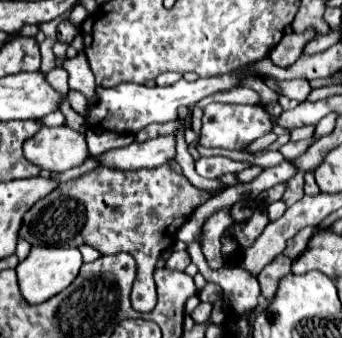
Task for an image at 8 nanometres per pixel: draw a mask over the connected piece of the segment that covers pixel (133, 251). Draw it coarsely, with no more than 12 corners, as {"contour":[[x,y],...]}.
{"contour":[[168,165],[60,183],[22,219],[34,247],[138,263],[132,307],[176,229],[212,195]]}

